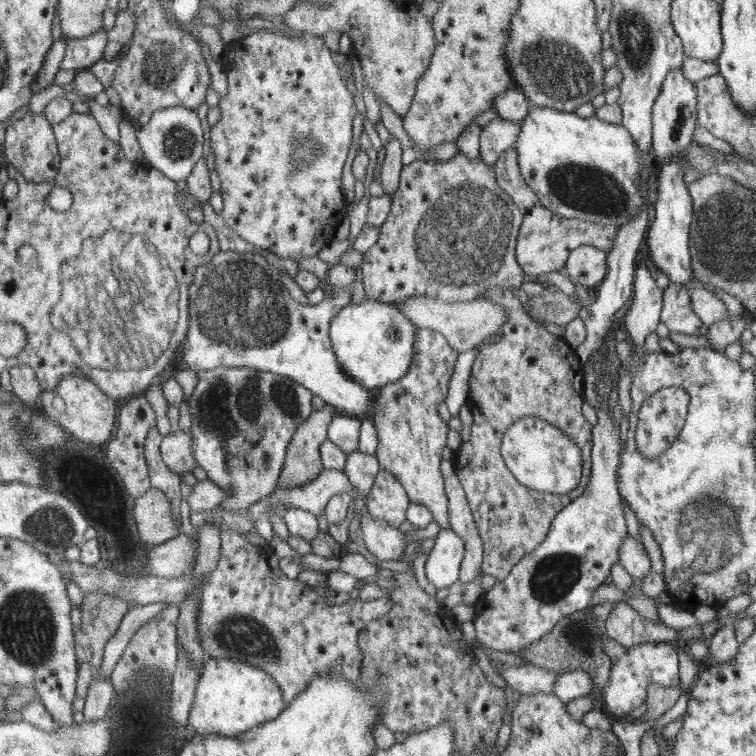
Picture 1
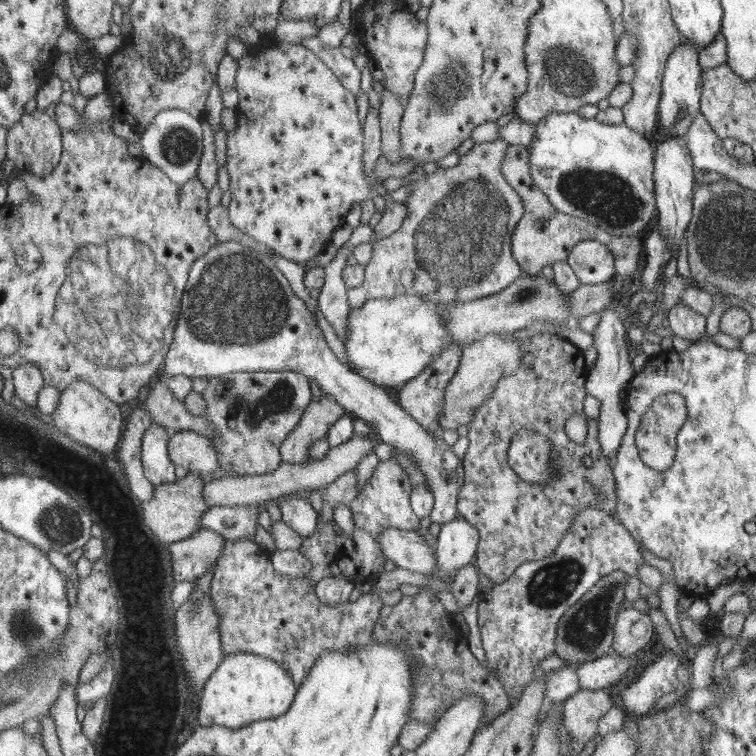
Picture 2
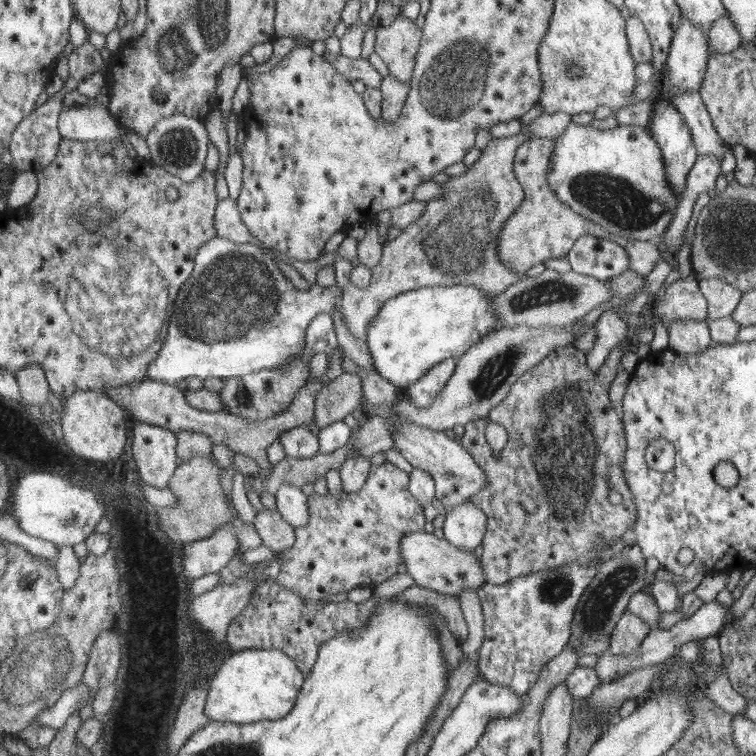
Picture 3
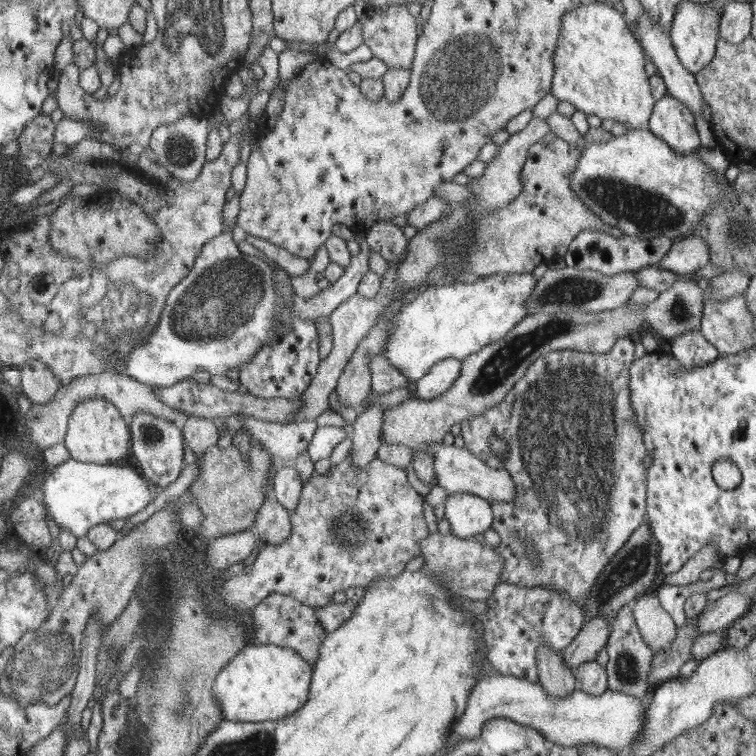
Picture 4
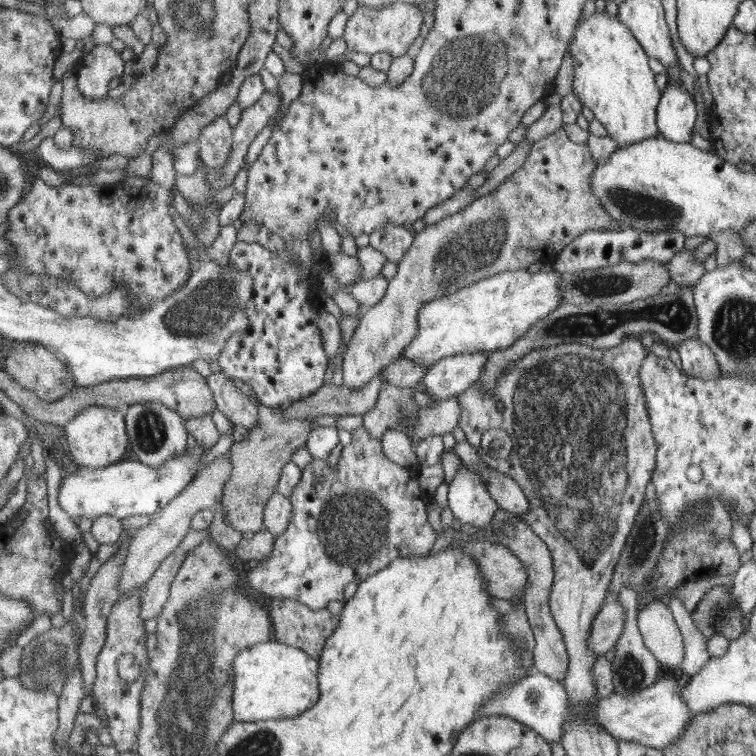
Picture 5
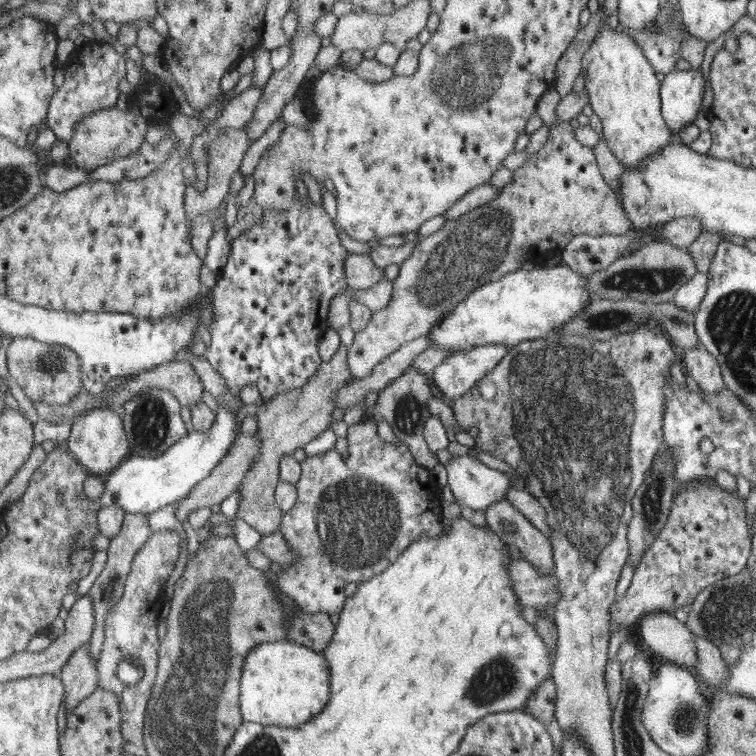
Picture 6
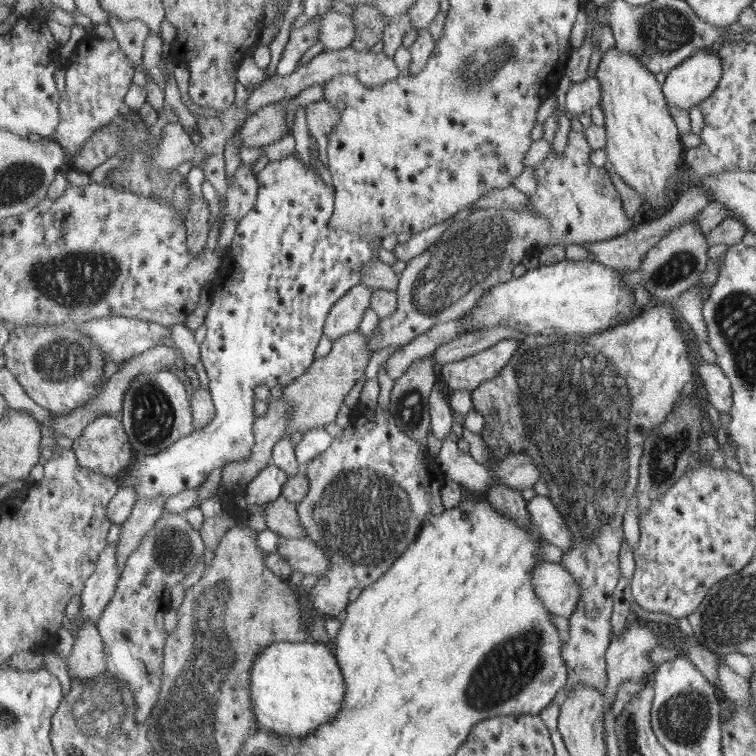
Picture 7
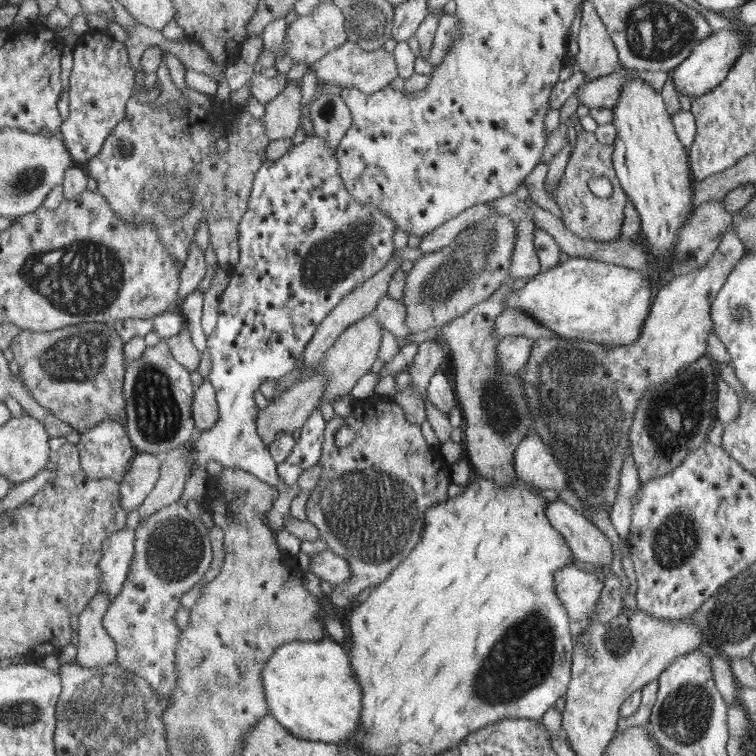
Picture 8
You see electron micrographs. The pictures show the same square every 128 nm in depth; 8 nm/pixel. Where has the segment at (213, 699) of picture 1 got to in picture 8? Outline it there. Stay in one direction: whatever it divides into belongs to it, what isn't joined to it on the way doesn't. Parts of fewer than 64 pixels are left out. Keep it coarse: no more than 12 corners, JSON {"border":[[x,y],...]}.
{"border":[[331,638],[278,646],[262,669],[269,715],[344,744],[362,689]]}

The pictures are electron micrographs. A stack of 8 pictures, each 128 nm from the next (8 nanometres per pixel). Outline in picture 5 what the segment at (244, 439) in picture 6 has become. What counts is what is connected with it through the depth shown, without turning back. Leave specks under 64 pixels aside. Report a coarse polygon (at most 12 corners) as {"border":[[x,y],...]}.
{"border":[[220,455],[134,531],[119,598],[146,583],[191,528],[221,506],[231,478]]}

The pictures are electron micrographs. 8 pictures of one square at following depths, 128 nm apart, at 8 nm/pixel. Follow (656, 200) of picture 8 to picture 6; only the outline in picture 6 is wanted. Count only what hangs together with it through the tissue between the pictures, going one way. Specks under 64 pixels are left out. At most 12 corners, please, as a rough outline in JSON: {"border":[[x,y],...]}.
{"border":[[619,25],[581,62],[585,89],[556,122],[590,103],[625,170],[675,139],[661,113],[666,75]]}

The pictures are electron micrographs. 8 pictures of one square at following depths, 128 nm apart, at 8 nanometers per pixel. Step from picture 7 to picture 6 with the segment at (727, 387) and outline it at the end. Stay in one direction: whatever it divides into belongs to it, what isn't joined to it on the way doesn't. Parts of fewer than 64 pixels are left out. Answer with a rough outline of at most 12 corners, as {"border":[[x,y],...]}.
{"border":[[700,343],[684,368],[703,392],[725,388],[718,361]]}

